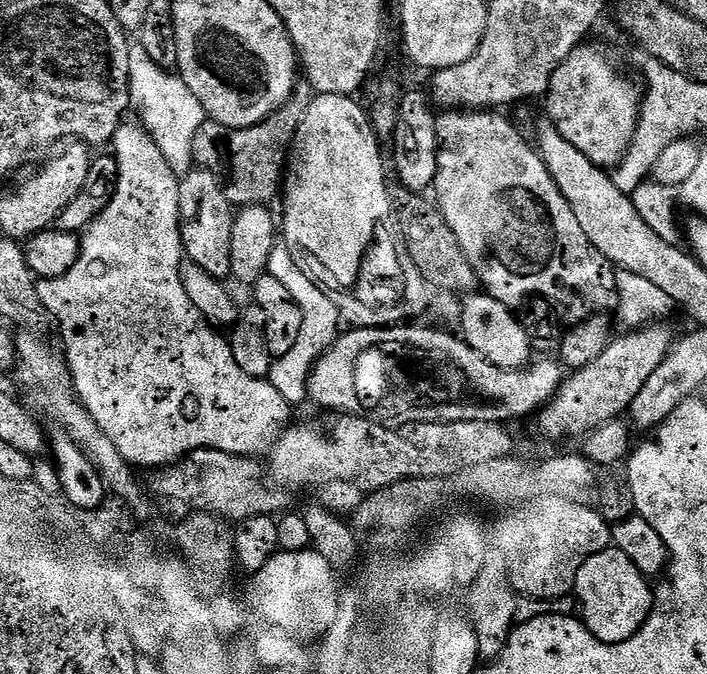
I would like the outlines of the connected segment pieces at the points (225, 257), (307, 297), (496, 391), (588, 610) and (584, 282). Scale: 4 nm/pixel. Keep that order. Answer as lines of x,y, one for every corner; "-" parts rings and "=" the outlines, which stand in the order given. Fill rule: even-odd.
189,171
180,180
180,240
184,243
184,255
198,262
206,274
227,281
232,276
230,242
234,238
234,205
228,201
225,185
217,173
195,171
=
278,242
270,254
267,275
278,278
286,290
298,302
298,306
303,310
302,331
298,334
298,342
286,350
286,354
275,357
270,373
270,379
274,390
286,398
286,402
293,406
299,406
303,400
309,399
308,378
312,375
312,368
320,361
320,355
328,351
336,343
337,336
341,335
340,319
342,313
336,307
333,297
329,296
315,280
311,280
308,273
304,271
301,261
295,252
288,247
287,243
=
462,338
459,342
454,342
454,356
464,356
460,362
464,362
464,370
468,372
472,386
480,394
492,398
508,398
508,412
513,418
526,416
543,408
566,379
565,369
555,359
540,358
523,368
499,368
494,366
494,362
482,358
482,354
475,352
=
614,546
586,558
582,570
578,570
574,589
582,623
592,631
594,638
602,642
626,642
648,621
652,613
654,588
648,584
651,584
649,577
643,576
638,566
634,566
634,562
630,562
630,558
626,558
626,554
=
444,110
437,115
436,133
438,134
438,174
436,175
436,183
434,185
435,203
438,205
442,215
446,218
446,222
450,226
450,230
454,230
454,234
458,238
458,246
462,246
462,254
466,254
466,258
470,262
470,266
474,266
477,278
480,279
480,288
487,295
492,296
496,300
502,301
505,306
513,310
521,307
522,301
525,299
524,292
532,292
528,294
552,294
548,292
572,292
572,320
579,322
588,319
590,316
607,313
616,307
616,273
617,269
602,254
595,249
588,238
585,231
582,230
581,224
574,218
574,213
570,208
570,203
563,197
562,190
554,182
554,178
550,176
550,172
544,165
540,153
531,143
530,145
524,141
524,136
507,120
506,117
500,116
496,110

